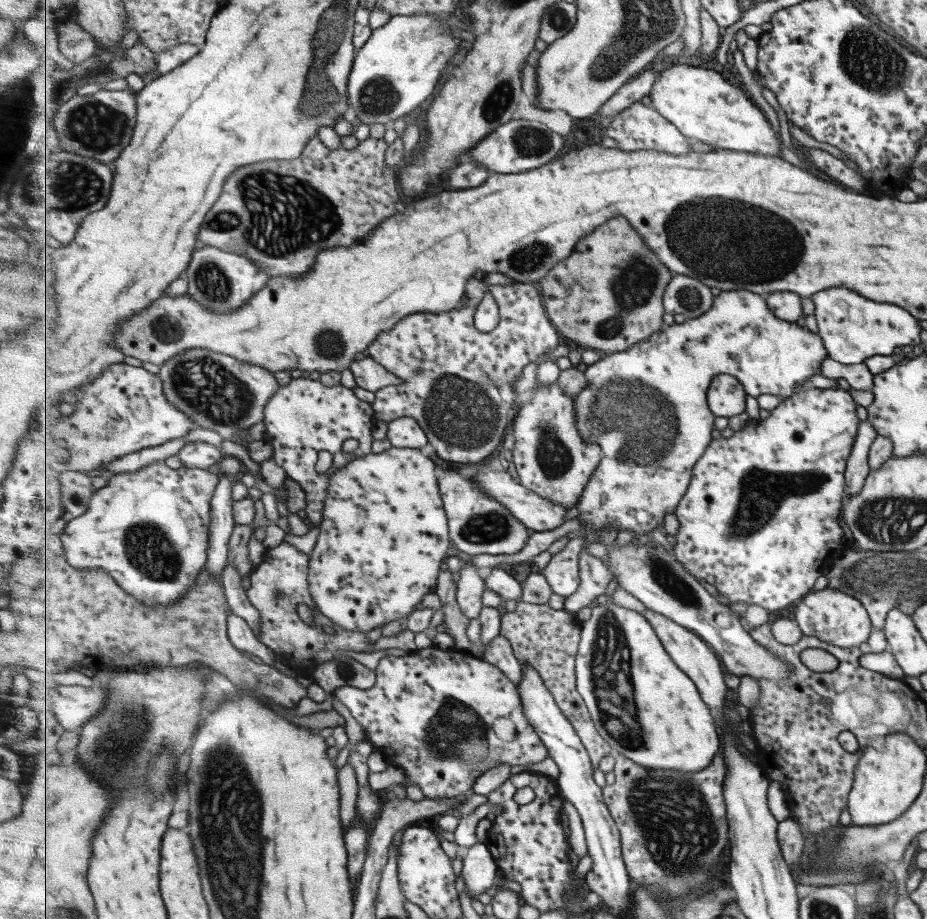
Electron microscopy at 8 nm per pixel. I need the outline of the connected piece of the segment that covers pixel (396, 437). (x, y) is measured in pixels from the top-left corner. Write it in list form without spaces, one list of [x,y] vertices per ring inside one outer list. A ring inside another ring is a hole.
[[[401,417],[388,422],[387,438],[397,448],[425,448],[430,440],[418,420]]]

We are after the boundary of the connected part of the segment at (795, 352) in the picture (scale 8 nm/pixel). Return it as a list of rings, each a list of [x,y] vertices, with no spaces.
[[[747,290],[722,291],[715,297],[715,302],[711,310],[705,314],[693,319],[686,319],[682,324],[674,324],[673,326],[665,326],[662,331],[651,335],[649,339],[634,344],[630,349],[623,352],[608,354],[606,357],[599,360],[595,364],[588,365],[585,373],[589,378],[587,388],[584,388],[581,393],[574,397],[575,406],[577,406],[577,428],[581,431],[581,436],[585,443],[595,443],[601,446],[601,462],[597,466],[597,470],[591,476],[591,482],[587,484],[586,490],[579,499],[577,508],[579,509],[579,522],[584,523],[584,527],[588,528],[586,543],[595,541],[598,544],[597,538],[590,534],[591,529],[603,529],[613,526],[617,533],[625,529],[631,529],[639,537],[644,537],[648,532],[657,528],[657,525],[663,526],[665,514],[677,511],[679,503],[685,498],[687,491],[690,490],[691,479],[694,478],[694,468],[698,466],[699,459],[706,454],[707,448],[710,447],[713,441],[713,429],[715,429],[715,414],[710,408],[708,400],[708,391],[710,384],[715,376],[731,375],[739,378],[743,382],[749,396],[757,397],[761,394],[773,394],[773,396],[782,396],[789,398],[795,394],[795,388],[799,384],[803,384],[807,378],[815,376],[821,371],[821,364],[827,358],[826,347],[823,344],[822,337],[818,333],[811,333],[807,328],[799,326],[797,322],[791,323],[787,320],[782,320],[781,317],[775,316],[775,312],[771,306],[767,304],[767,295],[755,294],[755,292]]]

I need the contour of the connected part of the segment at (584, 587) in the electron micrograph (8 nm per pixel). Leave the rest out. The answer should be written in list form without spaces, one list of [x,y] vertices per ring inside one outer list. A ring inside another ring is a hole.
[[[587,550],[582,553],[582,583],[575,595],[564,600],[564,609],[577,612],[581,608],[592,607],[606,595],[609,584],[613,582],[610,569],[606,563],[599,558],[594,558],[587,554]]]

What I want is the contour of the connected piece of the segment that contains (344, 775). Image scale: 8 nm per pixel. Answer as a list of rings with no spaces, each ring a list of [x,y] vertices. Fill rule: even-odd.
[[[346,764],[342,773],[339,774],[339,786],[342,789],[341,808],[341,826],[346,832],[351,828],[351,822],[355,820],[357,816],[357,799],[359,799],[359,782],[357,782],[357,772],[351,764]]]

